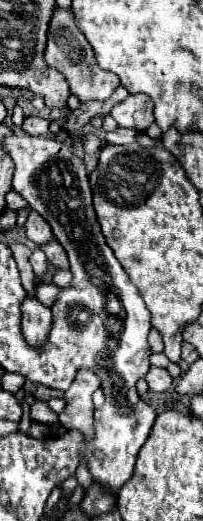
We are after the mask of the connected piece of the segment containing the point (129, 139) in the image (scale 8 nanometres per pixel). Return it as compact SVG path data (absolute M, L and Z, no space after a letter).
M118 129L118 131L114 131L114 133L106 133L104 135L104 139L106 139L106 143L116 143L116 145L128 145L128 143L136 143L138 141L138 137L140 137L142 133L138 133L138 131L132 131L132 129Z

